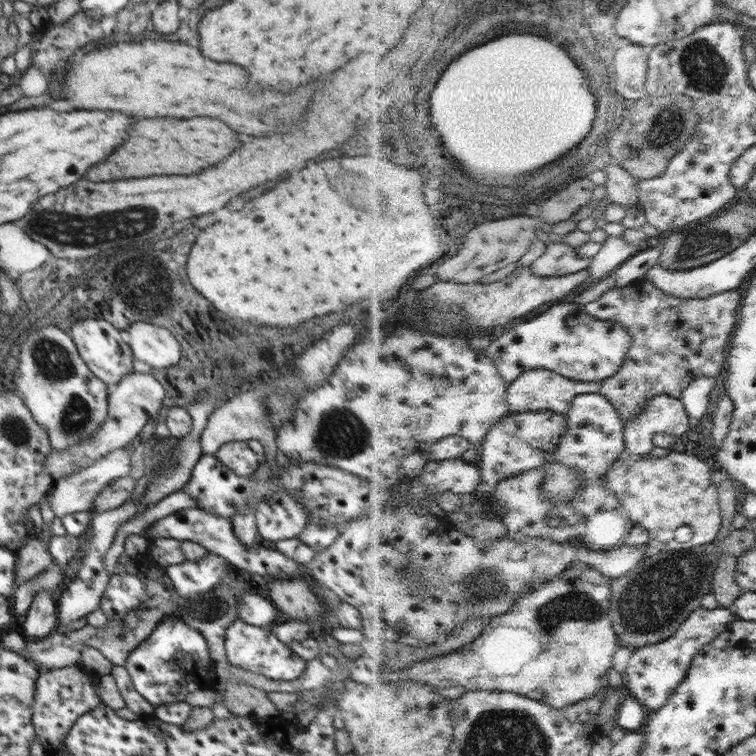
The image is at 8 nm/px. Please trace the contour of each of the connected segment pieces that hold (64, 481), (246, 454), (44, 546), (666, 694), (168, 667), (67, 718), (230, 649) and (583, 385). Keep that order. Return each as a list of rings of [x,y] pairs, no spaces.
[[[126,447],[108,451],[106,455],[102,455],[100,459],[96,459],[96,462],[88,465],[88,467],[55,480],[52,486],[48,488],[45,498],[48,499],[48,503],[52,506],[56,518],[61,520],[68,514],[90,510],[92,502],[95,502],[95,496],[98,496],[98,492],[102,492],[112,480],[118,480],[118,478],[128,475],[131,469],[131,453]]]
[[[247,441],[227,442],[215,455],[237,475],[251,475],[259,465],[258,454],[248,447]]]
[[[39,535],[31,536],[29,542],[16,554],[18,560],[14,566],[14,573],[17,586],[36,577],[54,562],[49,552],[49,544],[41,540]]]
[[[701,607],[688,617],[688,620],[674,636],[636,650],[627,672],[626,687],[630,694],[639,698],[648,707],[649,712],[656,712],[660,708],[664,708],[668,704],[670,696],[688,678],[688,672],[700,652],[707,648],[707,644],[711,644],[718,636],[722,636],[726,630],[730,630],[732,624],[738,620],[738,616],[739,613],[735,611],[735,608]]]
[[[180,616],[164,618],[153,630],[147,639],[144,639],[133,652],[128,654],[123,667],[128,670],[134,688],[154,707],[182,702],[186,700],[188,692],[213,690],[214,677],[212,677],[211,657],[206,639],[192,626],[184,622]]]
[[[81,663],[41,672],[36,677],[36,693],[32,705],[32,724],[39,743],[48,750],[60,749],[60,741],[65,739],[78,717],[100,705],[102,699],[93,684],[94,676]]]
[[[239,618],[226,629],[225,652],[229,663],[237,668],[252,671],[258,675],[266,676],[266,679],[276,681],[293,681],[302,676],[307,668],[307,662],[287,648],[281,640],[278,640],[268,627],[257,627],[242,622]]]
[[[536,368],[523,377],[518,377],[510,385],[508,393],[508,404],[512,411],[524,412],[529,409],[544,410],[550,409],[558,413],[569,414],[573,409],[574,400],[582,394],[600,393],[604,381],[582,381],[568,378],[558,372],[547,370],[548,368]]]

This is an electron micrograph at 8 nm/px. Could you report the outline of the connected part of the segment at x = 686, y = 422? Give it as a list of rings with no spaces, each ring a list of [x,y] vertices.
[[[666,394],[648,401],[648,407],[640,413],[639,420],[630,421],[625,428],[627,450],[640,459],[654,450],[654,438],[662,431],[684,436],[690,430],[690,414],[682,399]]]

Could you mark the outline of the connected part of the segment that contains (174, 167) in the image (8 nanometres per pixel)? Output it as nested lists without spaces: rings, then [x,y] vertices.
[[[154,118],[154,120],[140,120],[130,128],[130,138],[122,144],[110,158],[106,158],[106,170],[98,170],[98,178],[144,178],[144,176],[162,176],[162,174],[198,174],[210,166],[216,166],[226,156],[232,154],[232,140],[234,150],[240,146],[236,140],[236,132],[226,126],[218,118]]]

